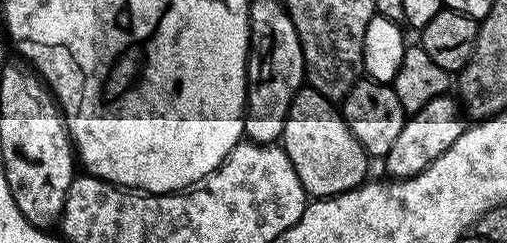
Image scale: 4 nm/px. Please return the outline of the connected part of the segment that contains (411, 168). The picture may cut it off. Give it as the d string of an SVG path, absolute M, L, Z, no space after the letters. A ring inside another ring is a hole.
M447 93L428 101L424 109L413 112L407 118L404 129L400 129L392 149L388 149L384 157L387 171L385 174L392 179L416 177L416 173L428 169L428 165L432 165L436 157L443 155L454 144L456 137L463 135L467 126L463 108L453 94Z

